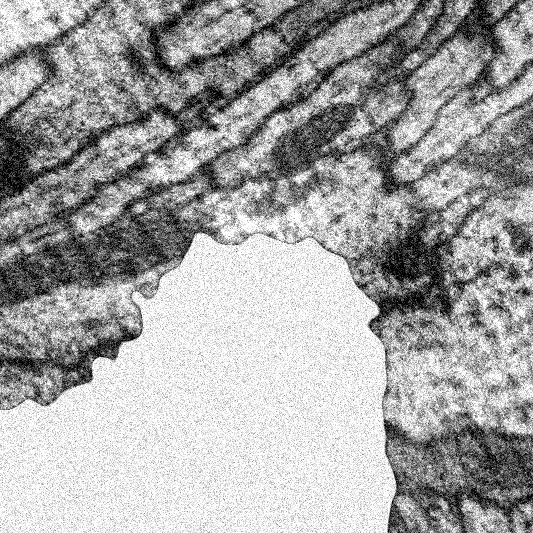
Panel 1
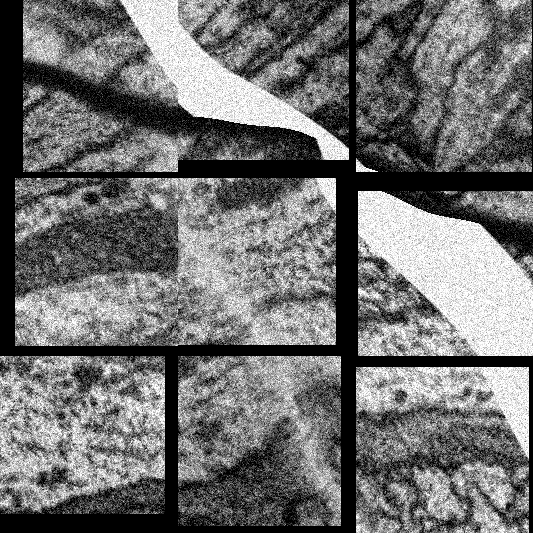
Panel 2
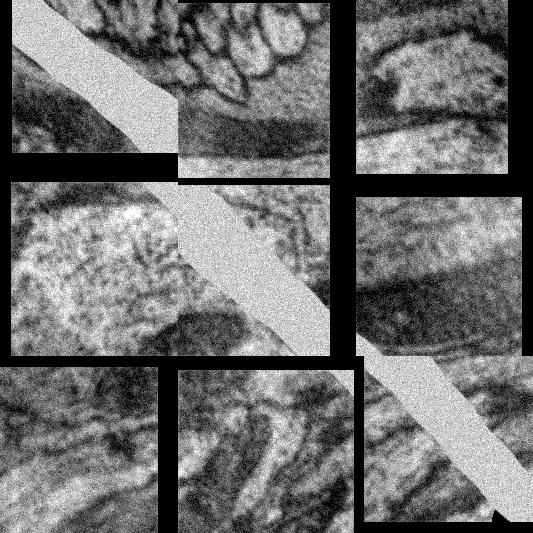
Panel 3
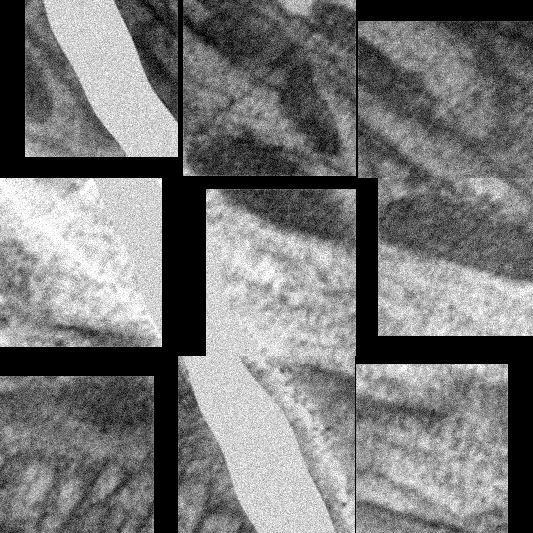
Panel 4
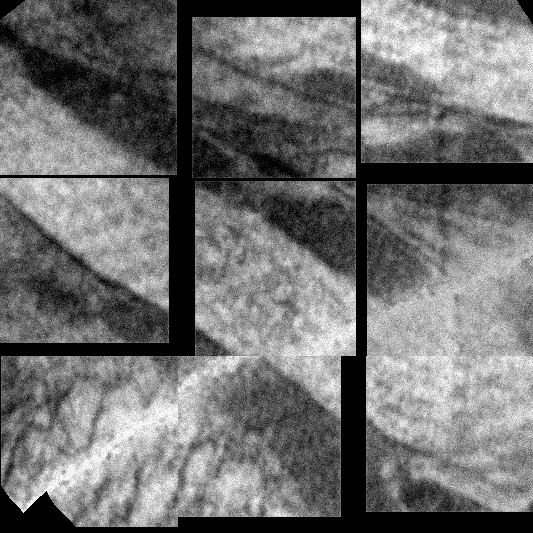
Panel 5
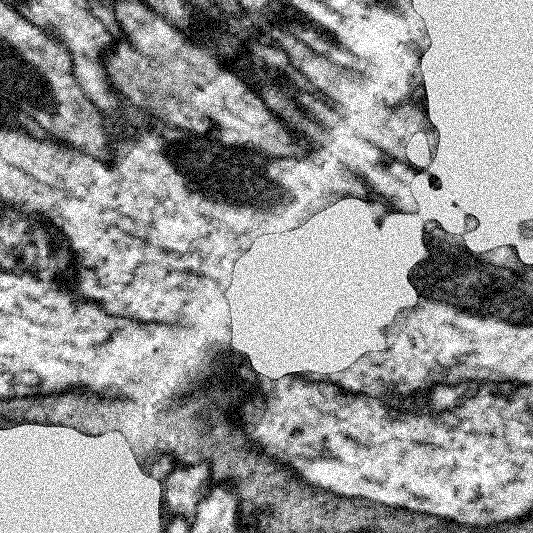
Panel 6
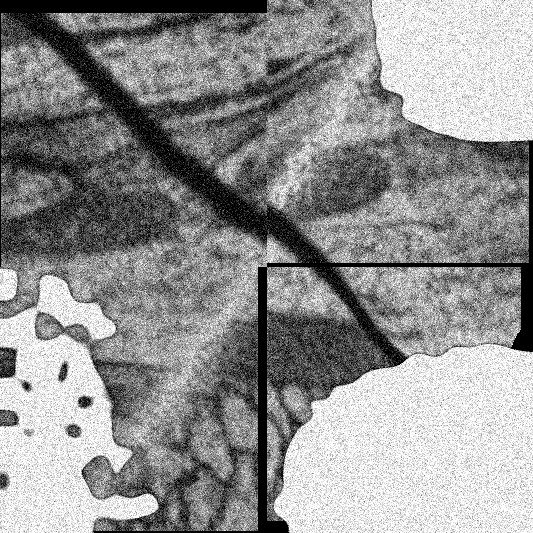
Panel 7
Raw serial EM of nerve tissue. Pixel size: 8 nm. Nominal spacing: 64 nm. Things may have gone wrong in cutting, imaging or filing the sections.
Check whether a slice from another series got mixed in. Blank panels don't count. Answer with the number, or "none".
none

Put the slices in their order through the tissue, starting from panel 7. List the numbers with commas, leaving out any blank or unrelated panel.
7, 5, 3, 4, 6, 2, 1

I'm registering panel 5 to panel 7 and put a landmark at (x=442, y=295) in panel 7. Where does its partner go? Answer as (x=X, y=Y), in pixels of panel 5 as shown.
(x=435, y=391)

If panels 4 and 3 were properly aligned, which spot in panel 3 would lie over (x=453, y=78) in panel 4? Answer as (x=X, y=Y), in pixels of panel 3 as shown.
(x=347, y=532)

